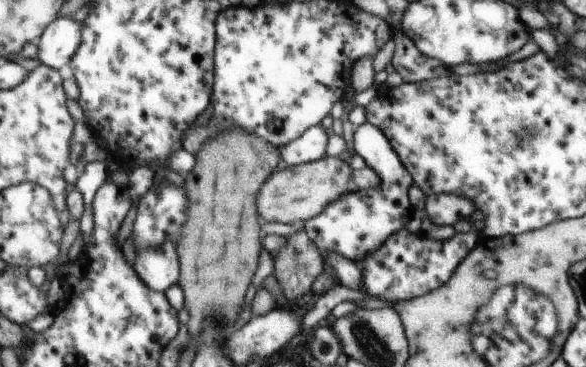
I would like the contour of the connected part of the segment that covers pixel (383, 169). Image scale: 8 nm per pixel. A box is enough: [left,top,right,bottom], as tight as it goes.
[303,121,412,264]

